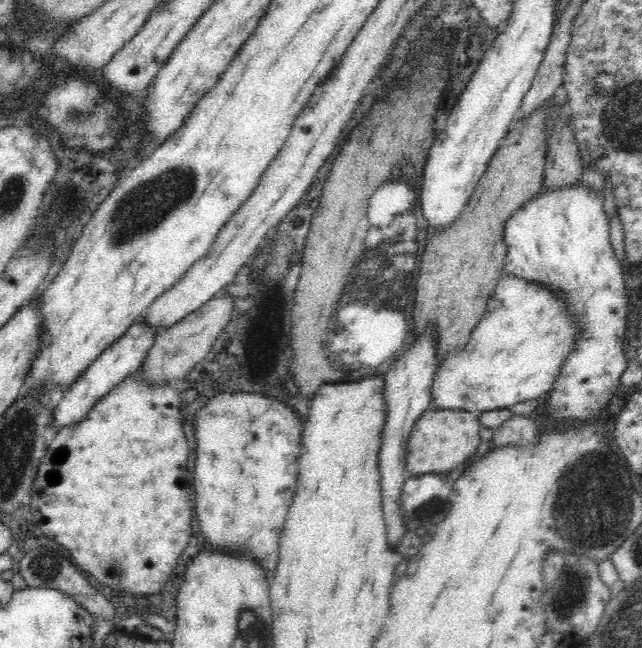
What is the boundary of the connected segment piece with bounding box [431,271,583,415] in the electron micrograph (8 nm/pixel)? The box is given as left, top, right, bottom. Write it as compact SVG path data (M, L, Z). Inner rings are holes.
M502 272L500 280L487 302L481 320L474 327L466 346L450 353L435 372L431 386L432 405L440 409L461 409L472 414L484 410L508 409L517 402L542 399L556 382L564 362L581 337L581 322L577 322L569 308L565 296L541 282L530 282L523 278Z

